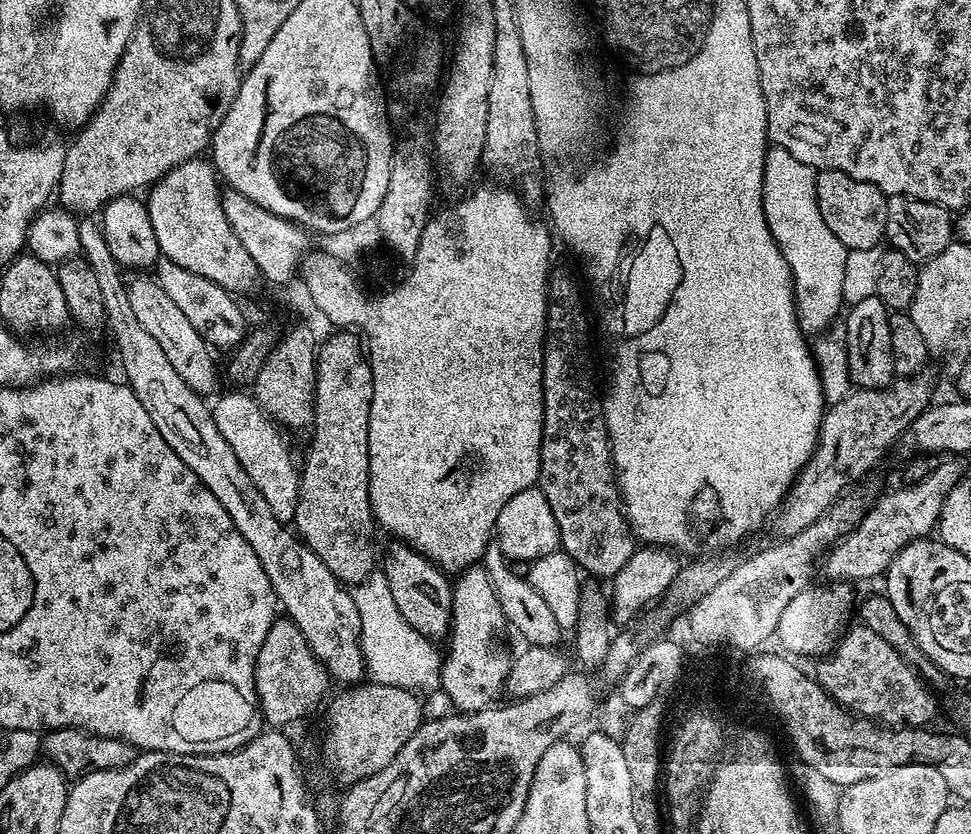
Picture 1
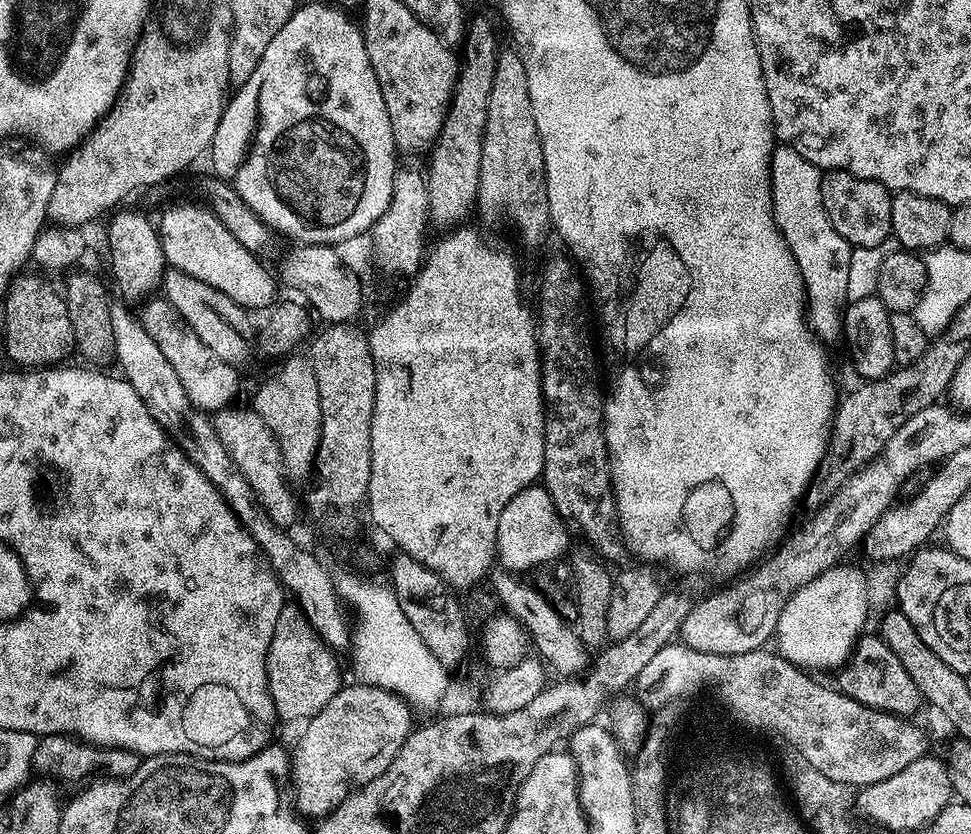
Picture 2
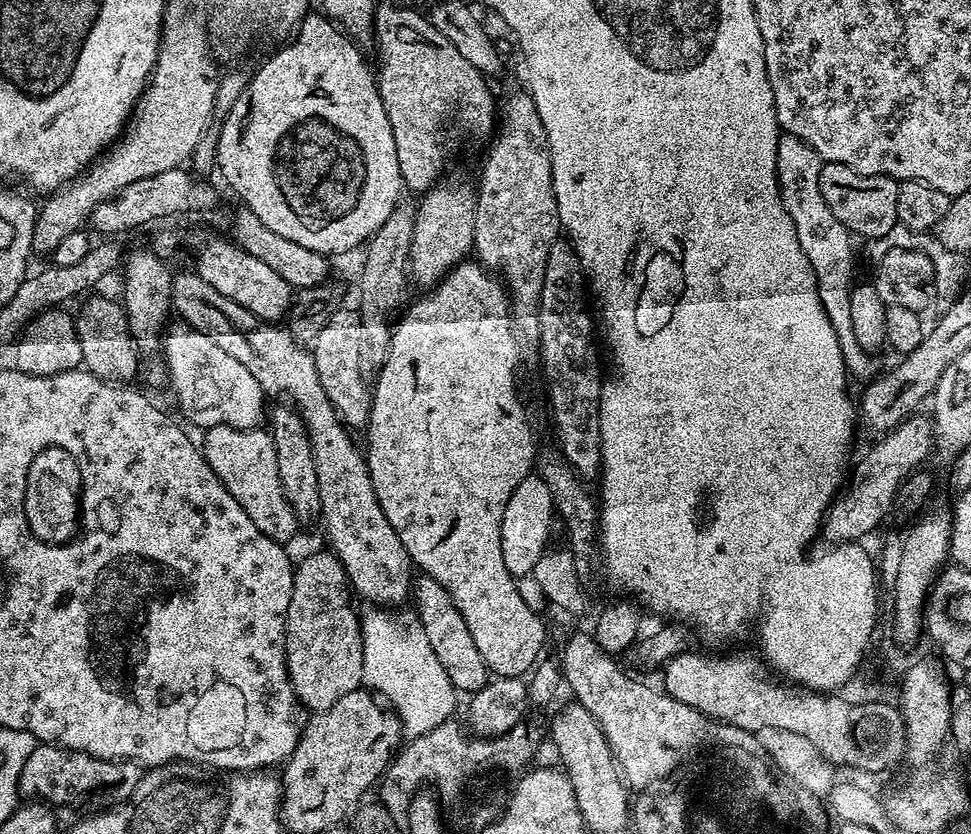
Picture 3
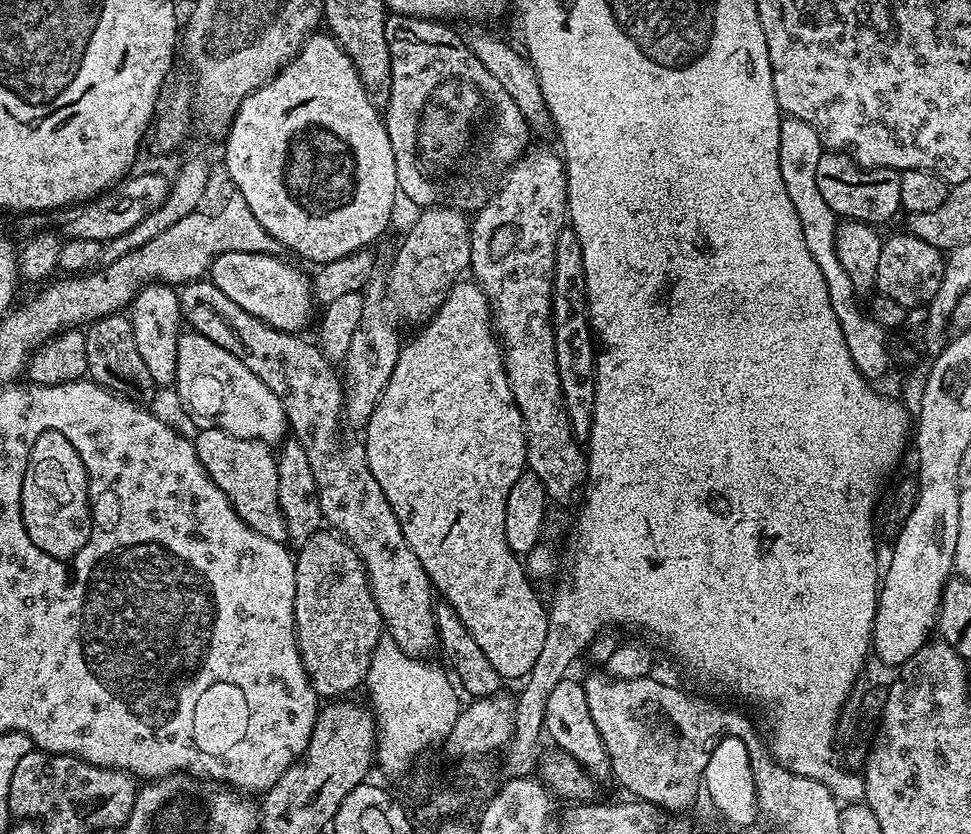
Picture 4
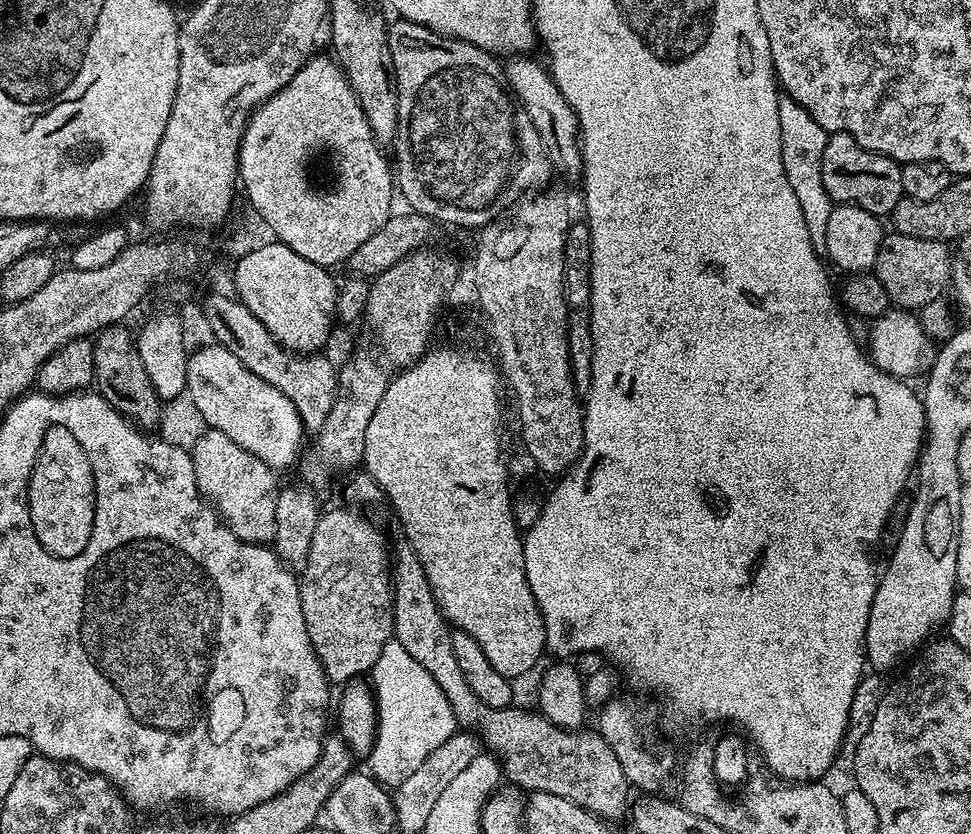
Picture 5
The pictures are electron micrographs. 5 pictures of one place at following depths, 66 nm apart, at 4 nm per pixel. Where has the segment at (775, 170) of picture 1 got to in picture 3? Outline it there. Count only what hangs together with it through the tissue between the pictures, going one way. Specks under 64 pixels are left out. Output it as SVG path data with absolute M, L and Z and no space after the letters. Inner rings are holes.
M781 135L778 142L778 186L780 197L794 222L794 230L798 230L798 242L802 246L802 254L810 258L810 266L820 285L820 301L830 318L830 326L834 326L834 334L838 336L838 350L842 350L842 362L849 377L853 381L868 382L877 375L876 360L873 353L858 342L854 334L854 326L850 319L850 292L854 287L852 281L852 243L853 237L848 228L834 218L830 206L826 206L826 198L822 198L820 185L820 156L802 138Z

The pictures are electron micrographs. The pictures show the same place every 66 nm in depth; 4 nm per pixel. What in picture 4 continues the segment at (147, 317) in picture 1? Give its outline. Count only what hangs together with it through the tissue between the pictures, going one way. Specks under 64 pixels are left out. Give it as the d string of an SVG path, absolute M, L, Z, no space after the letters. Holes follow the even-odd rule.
M181 331L174 391L197 429L217 428L239 440L261 440L269 446L279 445L289 431L284 407L274 390L201 332Z

